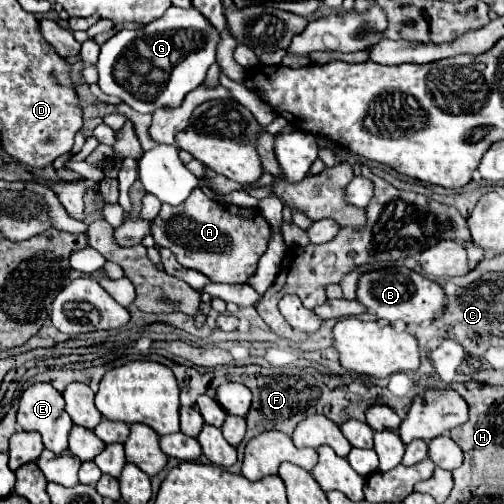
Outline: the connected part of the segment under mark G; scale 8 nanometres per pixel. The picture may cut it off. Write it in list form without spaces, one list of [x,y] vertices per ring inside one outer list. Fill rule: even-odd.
[[[171,6],[161,18],[145,24],[139,30],[119,30],[113,38],[109,38],[99,52],[99,88],[105,94],[121,98],[133,110],[151,114],[159,106],[179,106],[183,98],[205,82],[207,70],[215,64],[215,50],[221,40],[221,32],[197,12],[197,8],[175,8]],[[135,64],[145,64],[147,72],[139,72],[133,68]],[[129,82],[129,88],[123,86]]]

